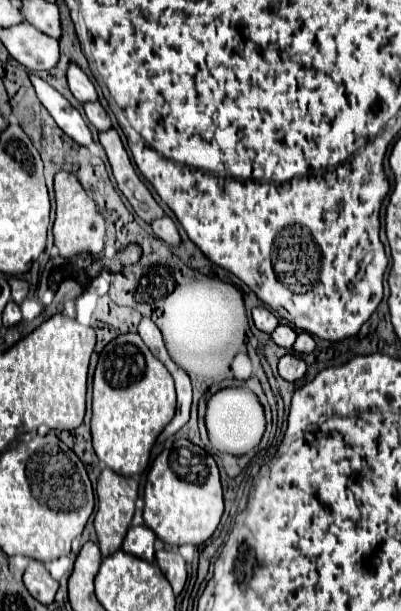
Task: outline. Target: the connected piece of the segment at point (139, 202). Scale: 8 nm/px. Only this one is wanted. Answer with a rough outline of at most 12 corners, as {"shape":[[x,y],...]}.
{"shape":[[116,129],[100,131],[118,189],[150,223],[164,211],[136,175]]}

